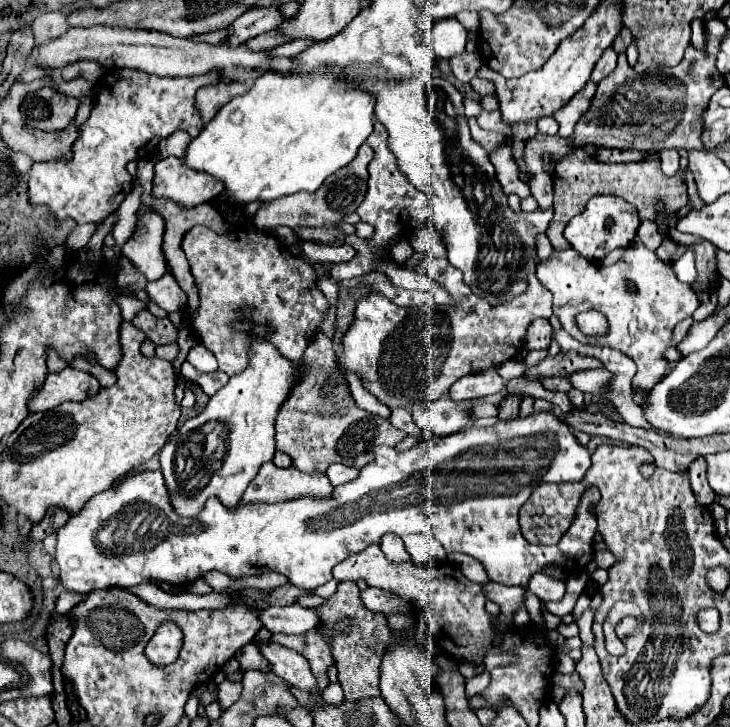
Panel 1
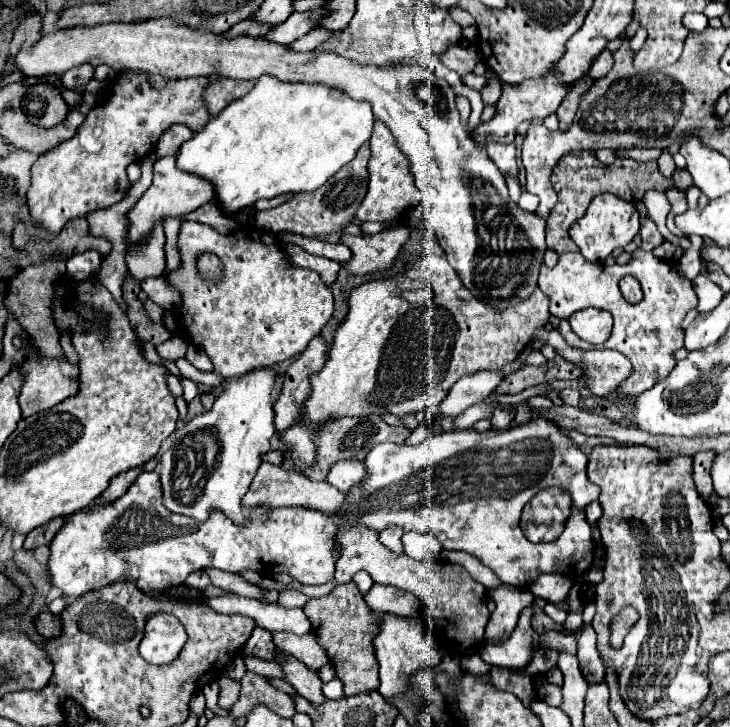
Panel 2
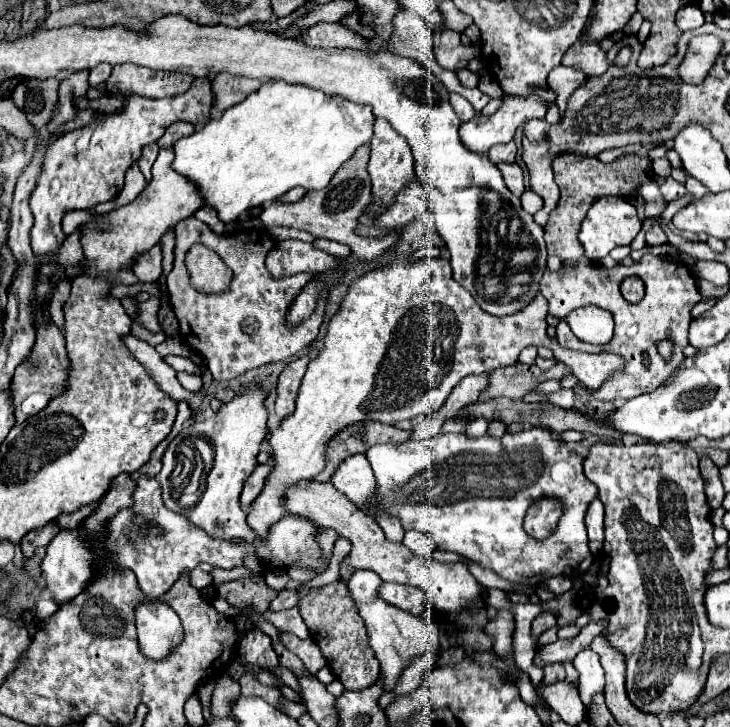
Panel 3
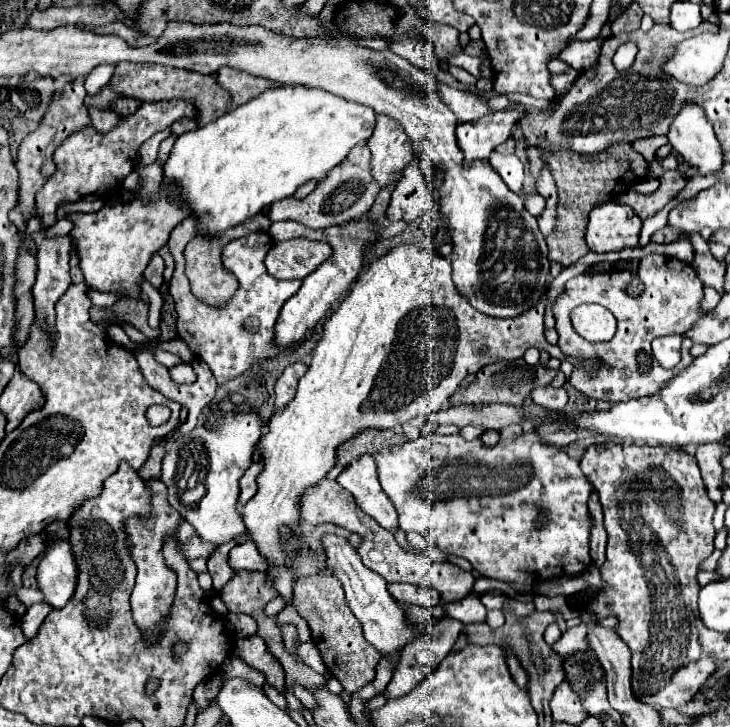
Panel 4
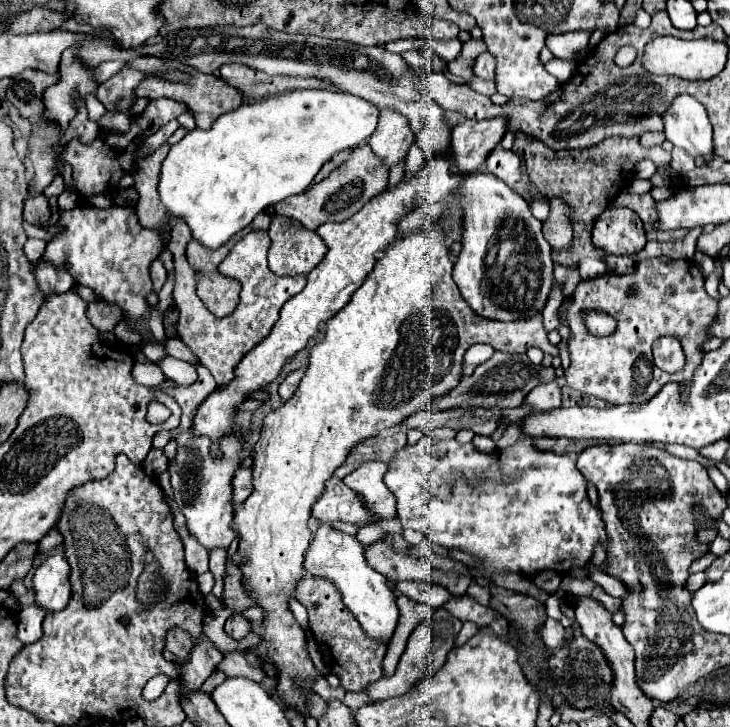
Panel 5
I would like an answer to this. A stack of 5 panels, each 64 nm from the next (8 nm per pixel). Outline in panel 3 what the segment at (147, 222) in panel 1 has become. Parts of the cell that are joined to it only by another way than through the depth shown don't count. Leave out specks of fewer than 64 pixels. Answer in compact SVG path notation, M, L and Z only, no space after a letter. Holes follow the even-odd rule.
M160 242L150 248L150 252L144 252L142 256L138 256L138 260L134 260L134 274L138 280L142 282L156 282L162 274L162 248Z

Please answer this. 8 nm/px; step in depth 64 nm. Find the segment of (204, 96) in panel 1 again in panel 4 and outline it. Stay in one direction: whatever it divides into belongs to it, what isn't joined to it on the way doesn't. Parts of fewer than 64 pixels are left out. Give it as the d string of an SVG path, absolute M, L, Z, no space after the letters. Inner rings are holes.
M222 68L216 76L216 82L232 96L230 98L232 108L248 102L250 98L256 98L260 92L274 86L272 80L256 78L256 76L250 76L246 72L236 72L232 68Z

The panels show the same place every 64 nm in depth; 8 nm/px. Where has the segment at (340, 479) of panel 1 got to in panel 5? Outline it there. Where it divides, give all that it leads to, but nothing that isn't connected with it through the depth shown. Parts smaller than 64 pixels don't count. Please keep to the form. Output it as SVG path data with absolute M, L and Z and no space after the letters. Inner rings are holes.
M370 460L366 464L360 464L348 476L344 476L342 482L362 496L366 508L372 514L376 514L380 520L390 520L396 518L396 500L382 482L384 472L386 472L384 462Z

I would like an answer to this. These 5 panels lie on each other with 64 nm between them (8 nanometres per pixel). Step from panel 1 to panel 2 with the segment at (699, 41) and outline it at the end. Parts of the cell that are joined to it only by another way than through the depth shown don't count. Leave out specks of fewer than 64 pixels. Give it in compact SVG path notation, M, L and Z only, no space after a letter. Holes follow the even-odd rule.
M688 14L684 18L684 26L694 32L702 32L708 26L708 18L704 14Z

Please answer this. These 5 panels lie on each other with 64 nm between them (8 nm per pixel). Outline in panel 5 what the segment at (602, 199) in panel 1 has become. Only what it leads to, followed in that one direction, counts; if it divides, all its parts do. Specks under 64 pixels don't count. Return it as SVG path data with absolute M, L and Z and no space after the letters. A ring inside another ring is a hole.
M606 208L594 220L592 244L606 254L634 256L646 244L642 220L630 208Z

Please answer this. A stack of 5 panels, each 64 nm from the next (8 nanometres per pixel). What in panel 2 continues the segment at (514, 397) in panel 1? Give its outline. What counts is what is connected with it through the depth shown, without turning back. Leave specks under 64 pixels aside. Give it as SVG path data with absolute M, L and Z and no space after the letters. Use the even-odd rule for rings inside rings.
M498 408L498 410L494 410L494 416L492 416L492 426L496 428L496 430L508 430L510 428L510 424L512 424L512 420L514 420L514 416L516 416L516 410L514 408Z

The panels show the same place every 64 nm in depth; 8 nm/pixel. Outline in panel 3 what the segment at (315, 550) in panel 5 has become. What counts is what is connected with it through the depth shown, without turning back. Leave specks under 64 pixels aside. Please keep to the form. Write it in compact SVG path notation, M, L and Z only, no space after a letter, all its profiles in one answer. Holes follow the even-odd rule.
M356 570L348 580L348 588L352 592L352 598L358 606L358 610L360 610L360 616L366 620L370 646L380 662L384 692L392 692L402 670L408 668L412 658L438 656L438 652L440 652L439 629L437 626L427 624L418 616L410 616L408 612L398 612L398 608L392 608L390 604L380 600L378 598L380 584L382 584L382 580L370 570Z

